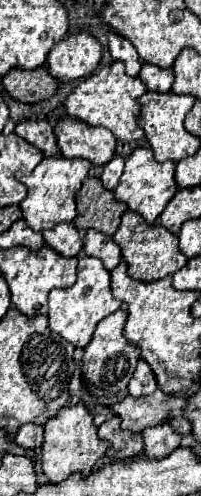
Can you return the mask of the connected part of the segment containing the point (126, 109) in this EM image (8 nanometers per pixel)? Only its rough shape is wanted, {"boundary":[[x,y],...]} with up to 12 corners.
{"boundary":[[112,62],[66,100],[66,112],[118,140],[138,126],[146,84]]}

